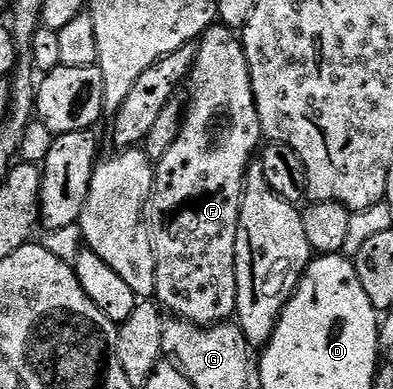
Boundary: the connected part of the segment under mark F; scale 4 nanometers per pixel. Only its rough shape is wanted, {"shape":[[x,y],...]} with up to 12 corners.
{"shape":[[241,39],[197,41],[145,219],[153,299],[235,315],[246,171],[264,140]]}

